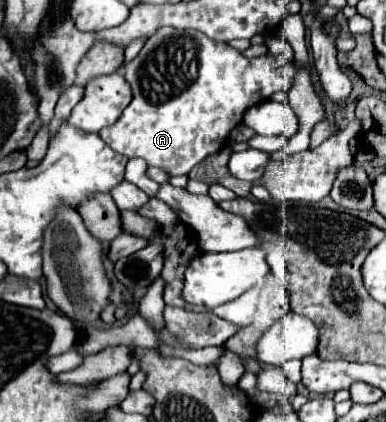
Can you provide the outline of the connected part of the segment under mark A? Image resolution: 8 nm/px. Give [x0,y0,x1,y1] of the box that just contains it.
[100,28,294,176]

